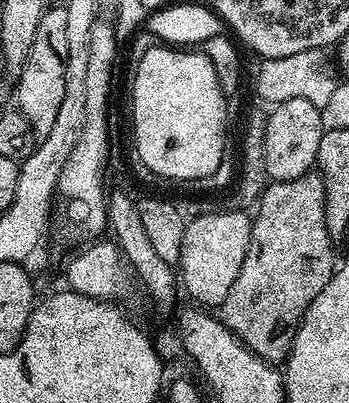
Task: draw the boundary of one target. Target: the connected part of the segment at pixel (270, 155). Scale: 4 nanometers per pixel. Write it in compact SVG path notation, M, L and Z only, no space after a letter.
M295 97L270 108L265 129L265 169L268 180L293 181L308 174L316 166L317 145L321 145L323 126L322 110L307 99Z

